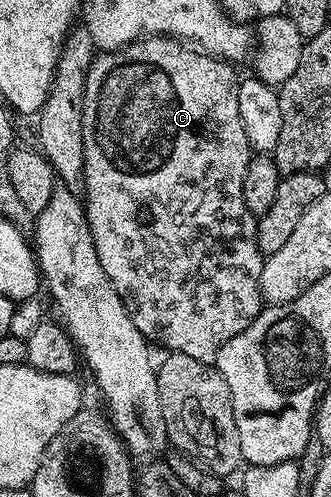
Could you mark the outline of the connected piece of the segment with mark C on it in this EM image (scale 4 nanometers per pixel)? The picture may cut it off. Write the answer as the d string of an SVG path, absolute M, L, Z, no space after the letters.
M154 35L146 38L144 42L140 44L140 47L141 55L125 55L129 53L98 54L96 58L94 58L93 64L89 67L89 72L87 73L85 100L83 101L83 109L81 110L83 157L85 158L85 170L83 172L83 188L85 187L85 195L83 194L85 216L89 222L91 237L95 241L95 253L99 257L99 265L103 265L103 273L107 273L107 277L115 285L115 289L119 293L119 297L123 301L123 305L127 309L131 321L135 321L135 329L139 329L139 333L145 336L146 340L152 341L154 344L156 344L155 342L162 343L162 345L166 347L164 349L166 352L172 353L178 351L179 353L187 353L187 357L195 357L199 361L212 364L214 360L216 360L219 349L223 349L223 345L227 345L227 341L231 341L231 337L243 333L243 329L247 329L247 325L251 325L251 321L255 321L257 314L263 310L263 300L261 298L261 274L263 273L265 259L257 244L257 219L249 212L247 205L243 201L243 173L247 173L247 165L251 158L251 148L247 141L247 133L243 133L243 121L239 117L239 93L237 92L239 75L236 75L236 73L233 72L234 64L232 62L216 58L212 55L206 55L197 49L186 49L180 42L178 42L178 40L172 37Z

